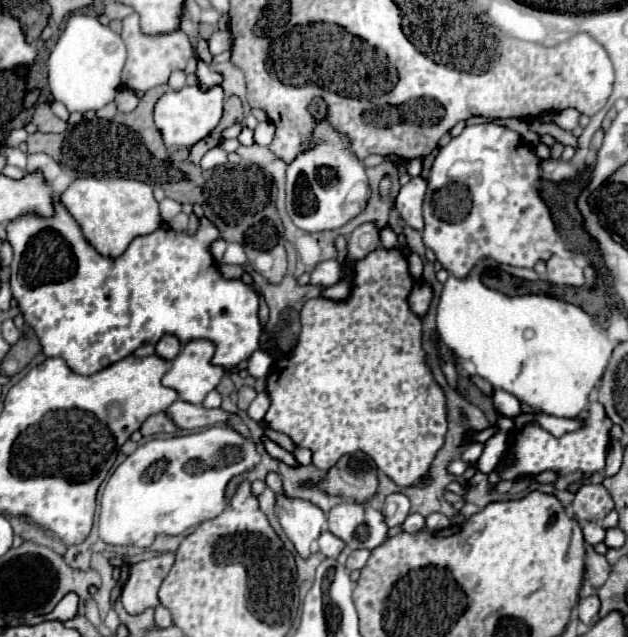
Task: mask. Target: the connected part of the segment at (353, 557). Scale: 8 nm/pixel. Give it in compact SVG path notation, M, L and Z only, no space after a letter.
M357 549L349 555L347 559L347 569L349 571L355 571L355 569L363 569L363 565L367 563L369 559L369 549Z

